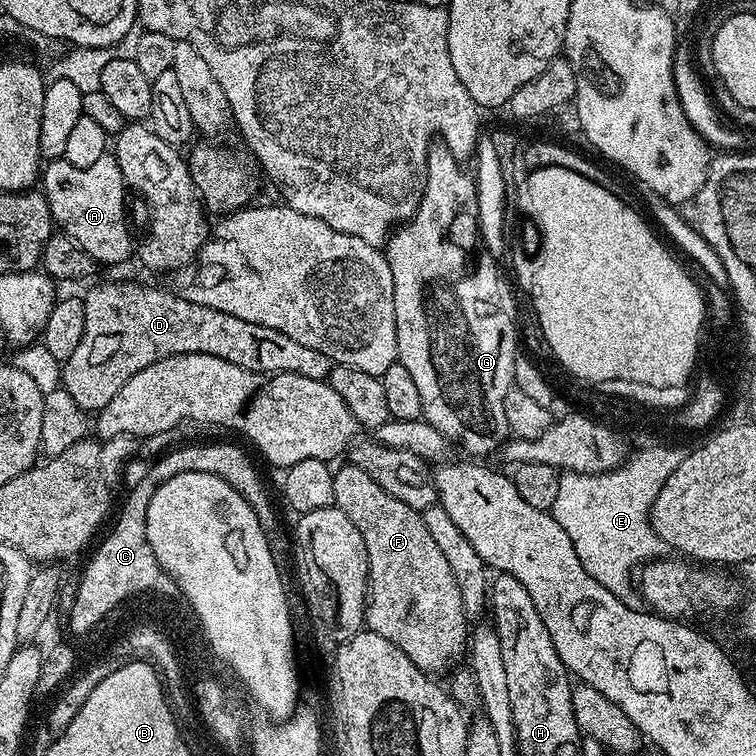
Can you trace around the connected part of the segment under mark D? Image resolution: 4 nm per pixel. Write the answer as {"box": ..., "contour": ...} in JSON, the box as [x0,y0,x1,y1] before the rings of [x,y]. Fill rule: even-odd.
{"box":[62,284,334,413],"contour":[[[96,284],[88,293],[83,293],[86,326],[82,330],[82,342],[78,342],[74,354],[63,361],[62,386],[70,398],[82,406],[84,412],[99,413],[106,402],[110,402],[110,398],[114,398],[114,394],[118,394],[118,390],[122,390],[122,386],[126,386],[126,382],[138,374],[138,370],[178,354],[210,354],[214,358],[234,362],[234,366],[242,366],[251,372],[289,372],[315,380],[327,380],[328,373],[334,367],[326,354],[310,350],[310,346],[302,346],[302,342],[294,342],[294,338],[289,338],[287,334],[278,334],[278,330],[270,330],[270,326],[246,322],[234,314],[219,312],[184,296],[175,296],[164,288],[151,288],[148,284]]]}

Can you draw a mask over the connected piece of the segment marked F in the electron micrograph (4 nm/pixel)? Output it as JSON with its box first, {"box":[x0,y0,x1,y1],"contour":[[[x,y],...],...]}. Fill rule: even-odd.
{"box":[332,462,470,674],"contour":[[[350,462],[345,463],[345,468],[339,469],[337,467],[333,471],[332,481],[334,482],[334,498],[336,499],[335,507],[340,508],[342,514],[346,514],[346,518],[350,518],[350,522],[354,522],[354,526],[358,526],[358,534],[362,534],[362,538],[366,542],[366,550],[368,551],[368,599],[364,609],[364,623],[367,631],[382,634],[382,638],[386,638],[386,642],[394,642],[394,646],[398,646],[398,650],[402,650],[402,654],[406,654],[406,658],[410,658],[410,662],[414,662],[414,666],[418,666],[423,672],[437,674],[436,672],[449,671],[448,673],[451,673],[457,667],[455,664],[459,660],[461,663],[465,659],[468,651],[470,617],[462,610],[462,593],[458,590],[458,582],[454,582],[454,574],[450,570],[450,565],[446,563],[446,557],[442,555],[442,550],[438,550],[434,538],[430,538],[430,530],[426,530],[423,515],[410,506],[406,506],[406,502],[398,502],[398,498],[394,498],[394,494],[386,494],[386,490],[382,490],[382,486],[378,486],[378,482],[374,482],[374,478],[370,478],[370,474],[366,474],[366,470],[354,466]]]}

